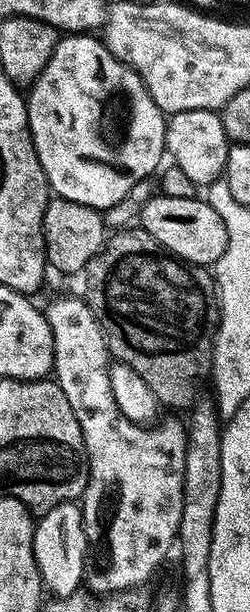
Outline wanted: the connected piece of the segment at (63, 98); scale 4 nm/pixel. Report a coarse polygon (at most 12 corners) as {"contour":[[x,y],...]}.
{"contour":[[102,40],[27,93],[50,190],[104,211],[158,172],[167,117]]}

